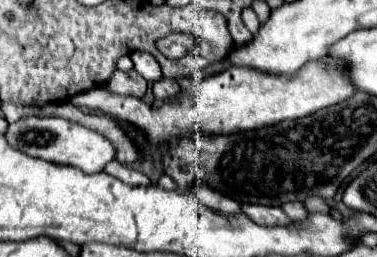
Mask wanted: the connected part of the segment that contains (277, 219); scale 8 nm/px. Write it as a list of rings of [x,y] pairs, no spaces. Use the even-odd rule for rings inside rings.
[[[242,205],[242,211],[260,225],[290,225],[292,219],[284,213],[282,207],[264,207],[264,205]]]

